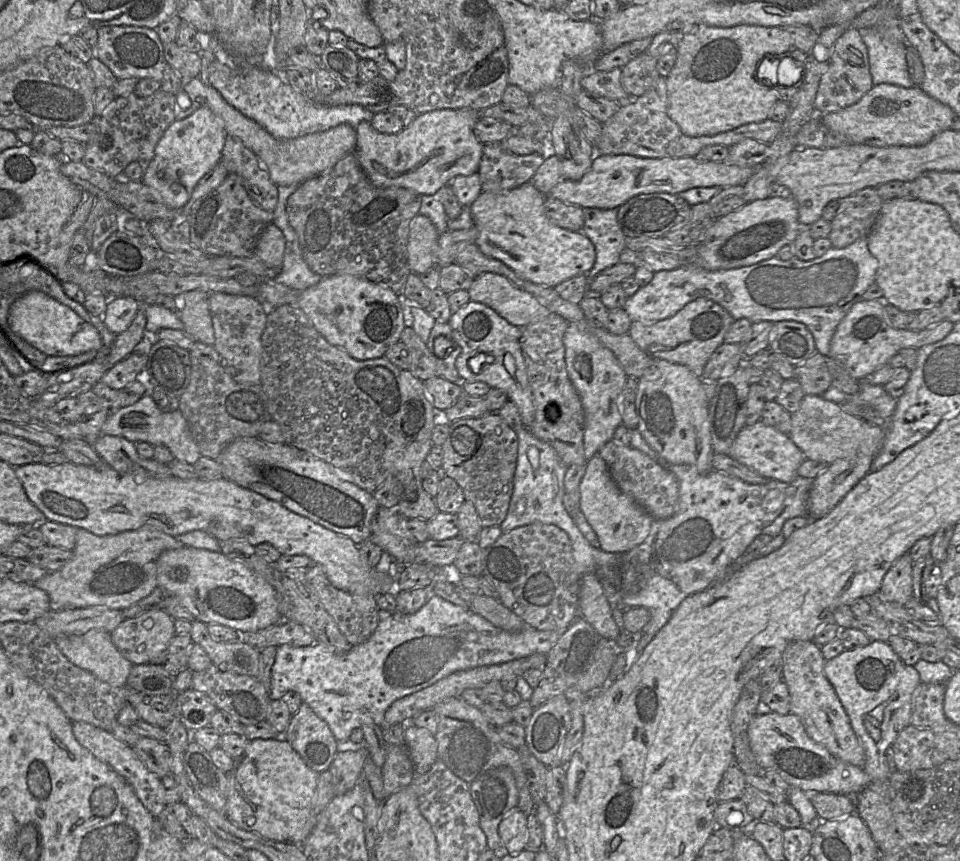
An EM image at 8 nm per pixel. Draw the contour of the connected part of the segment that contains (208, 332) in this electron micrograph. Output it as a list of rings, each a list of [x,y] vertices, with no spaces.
[[[190,290],[184,294],[184,306],[179,313],[184,330],[196,341],[213,345],[215,339],[208,301],[209,294],[201,290]]]

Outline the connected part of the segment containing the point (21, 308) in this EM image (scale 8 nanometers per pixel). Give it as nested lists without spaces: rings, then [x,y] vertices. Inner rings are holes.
[[[28,291],[11,304],[8,326],[14,334],[48,356],[73,356],[101,348],[101,337],[91,323],[41,291]]]

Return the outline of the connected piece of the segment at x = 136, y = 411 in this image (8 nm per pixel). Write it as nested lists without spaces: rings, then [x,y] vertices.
[[[150,394],[142,396],[135,404],[123,406],[108,415],[99,435],[124,437],[134,443],[143,441],[156,445],[165,445],[174,458],[193,465],[200,457],[200,451],[189,425],[179,409],[173,412],[163,412]]]

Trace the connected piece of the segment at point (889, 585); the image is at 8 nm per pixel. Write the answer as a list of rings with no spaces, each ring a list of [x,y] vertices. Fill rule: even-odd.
[[[909,553],[901,556],[885,574],[878,596],[886,602],[905,605],[913,598],[912,570],[914,562]]]

